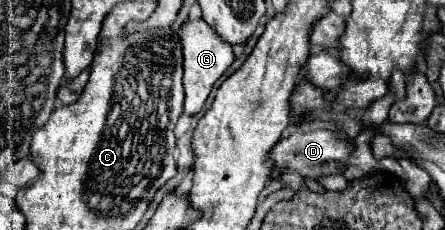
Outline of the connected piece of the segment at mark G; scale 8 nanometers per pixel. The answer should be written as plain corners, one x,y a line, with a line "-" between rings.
201,19
195,21
187,21
181,27
181,43
183,43
183,87
185,87
185,105
183,105
183,113
187,115
195,115
203,109
211,87
215,85
215,81
231,67
233,63
233,49
229,43
225,43
221,37
215,37
213,29
209,29
209,25

